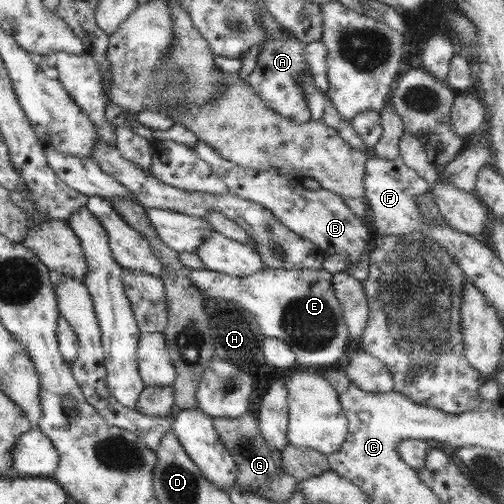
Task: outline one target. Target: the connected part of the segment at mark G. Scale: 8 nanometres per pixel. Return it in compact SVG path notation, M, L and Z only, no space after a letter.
M250 413L238 418L213 418L213 425L224 448L232 455L238 466L238 485L248 489L252 494L283 503L288 500L299 484L296 478L284 470L281 453L272 448L262 436L258 419Z

